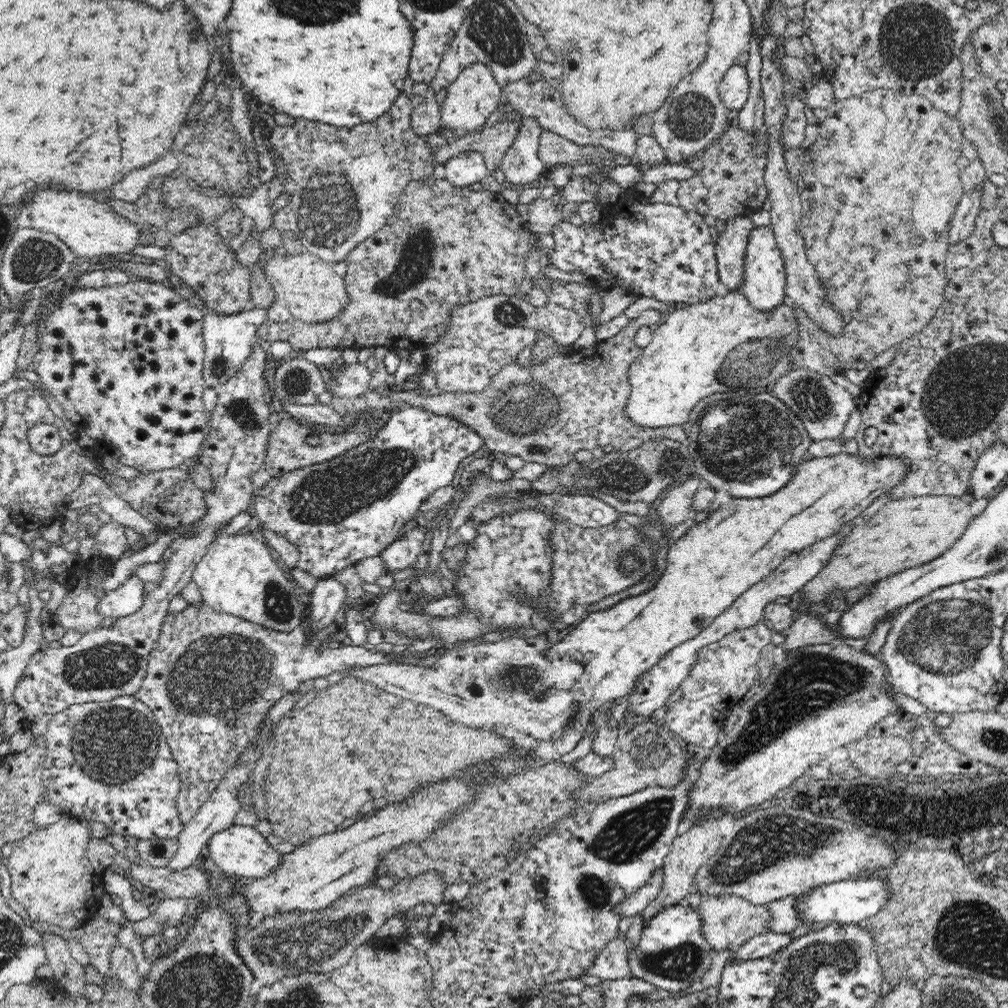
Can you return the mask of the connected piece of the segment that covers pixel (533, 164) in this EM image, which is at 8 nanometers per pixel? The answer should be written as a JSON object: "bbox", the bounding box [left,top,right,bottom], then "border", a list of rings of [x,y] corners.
{"bbox":[499,117,548,185],"border":[[[522,117],[520,133],[500,162],[499,177],[514,185],[526,185],[548,172],[538,157],[538,142],[544,128],[534,117]]]}

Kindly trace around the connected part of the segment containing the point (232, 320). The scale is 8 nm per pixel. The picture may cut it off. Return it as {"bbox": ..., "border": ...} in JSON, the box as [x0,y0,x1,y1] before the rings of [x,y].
{"bbox":[202,308,267,388],"border":[[[265,308],[242,310],[238,314],[219,314],[205,310],[202,332],[205,346],[203,379],[207,387],[218,388],[246,362],[255,343],[256,329],[267,320]]]}

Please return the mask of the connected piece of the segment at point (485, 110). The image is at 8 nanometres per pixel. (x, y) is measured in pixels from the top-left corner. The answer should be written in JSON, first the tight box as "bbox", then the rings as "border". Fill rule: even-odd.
{"bbox":[440,62,501,139],"border":[[[482,62],[464,67],[454,82],[447,86],[447,95],[440,104],[440,132],[450,130],[453,139],[462,138],[482,129],[486,119],[498,108],[501,86],[494,79],[492,69]]]}

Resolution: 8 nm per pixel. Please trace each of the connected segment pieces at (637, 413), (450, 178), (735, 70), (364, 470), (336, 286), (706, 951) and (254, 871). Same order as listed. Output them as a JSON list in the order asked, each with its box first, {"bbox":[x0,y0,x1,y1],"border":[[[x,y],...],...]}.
[{"bbox":[624,290,800,428],"border":[[[736,290],[728,291],[725,296],[716,295],[707,301],[668,312],[657,323],[652,340],[628,368],[630,396],[624,408],[626,415],[641,428],[682,426],[688,421],[692,408],[706,396],[728,392],[738,386],[760,388],[770,380],[777,381],[792,369],[790,350],[800,340],[800,327],[794,307],[782,303],[772,310],[759,311],[740,290]]]},{"bbox":[444,151,489,187],"border":[[[467,151],[450,158],[444,164],[444,174],[446,175],[444,180],[454,187],[469,187],[484,180],[489,171],[480,153]]]},{"bbox":[719,64,749,110],"border":[[[733,64],[726,70],[719,86],[723,105],[729,110],[740,110],[749,95],[749,78],[745,66]]]},{"bbox":[251,406,485,579],"border":[[[400,406],[399,409],[392,412],[392,416],[389,422],[378,430],[371,439],[360,443],[354,448],[348,449],[340,456],[335,456],[333,459],[322,461],[321,463],[311,464],[305,467],[300,467],[290,472],[272,477],[270,481],[264,487],[256,488],[253,495],[251,512],[254,516],[254,524],[258,528],[264,528],[272,530],[277,535],[280,535],[292,544],[297,546],[299,550],[299,559],[297,567],[308,571],[310,576],[315,576],[318,579],[324,579],[326,577],[333,577],[334,574],[342,572],[344,568],[355,565],[364,558],[372,558],[372,556],[381,556],[382,550],[384,550],[389,544],[392,544],[396,538],[398,538],[399,532],[402,530],[404,524],[408,520],[416,518],[418,514],[418,508],[422,506],[422,503],[438,488],[442,486],[448,486],[452,482],[454,473],[461,460],[464,460],[470,454],[474,454],[478,448],[485,444],[484,439],[476,432],[467,429],[462,423],[458,423],[455,418],[449,416],[438,416],[433,412],[428,412],[423,408],[416,408],[414,406]]]},{"bbox":[263,250,348,322],"border":[[[277,250],[269,254],[263,271],[276,292],[276,298],[286,306],[292,304],[292,314],[300,314],[306,322],[328,322],[348,306],[346,284],[332,267],[333,264],[311,254],[293,255]]]},{"bbox":[627,902,714,993],"border":[[[687,902],[667,907],[643,926],[638,946],[630,948],[627,961],[630,976],[642,978],[656,988],[677,993],[700,981],[710,968],[714,950],[702,934],[698,910]]]},{"bbox":[205,825,281,878],"border":[[[234,825],[218,831],[210,837],[206,846],[205,856],[230,876],[260,878],[271,873],[281,861],[276,847],[272,847],[252,826]]]}]

